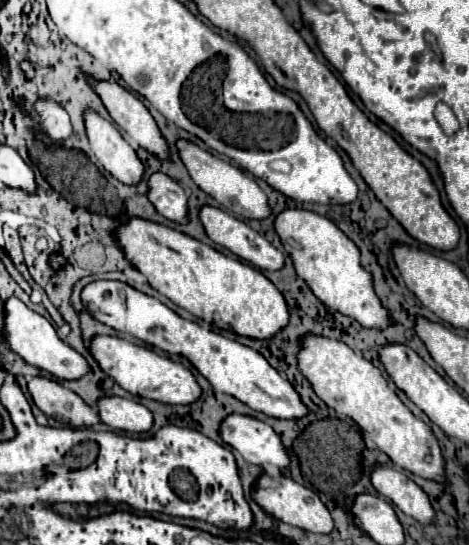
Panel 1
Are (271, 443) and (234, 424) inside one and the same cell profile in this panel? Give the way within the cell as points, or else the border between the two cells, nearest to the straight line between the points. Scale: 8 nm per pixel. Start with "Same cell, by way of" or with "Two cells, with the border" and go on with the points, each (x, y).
Same cell, by way of (262, 453), (253, 435)

